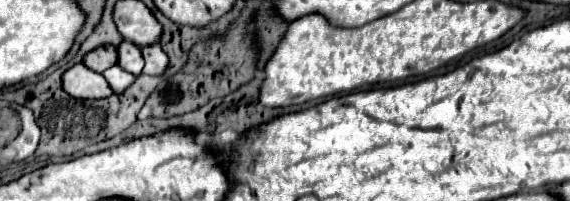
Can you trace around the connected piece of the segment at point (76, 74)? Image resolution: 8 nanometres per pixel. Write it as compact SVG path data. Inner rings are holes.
M73 65L63 73L61 81L63 89L77 99L101 99L113 93L105 79L99 73L89 71L85 65Z

